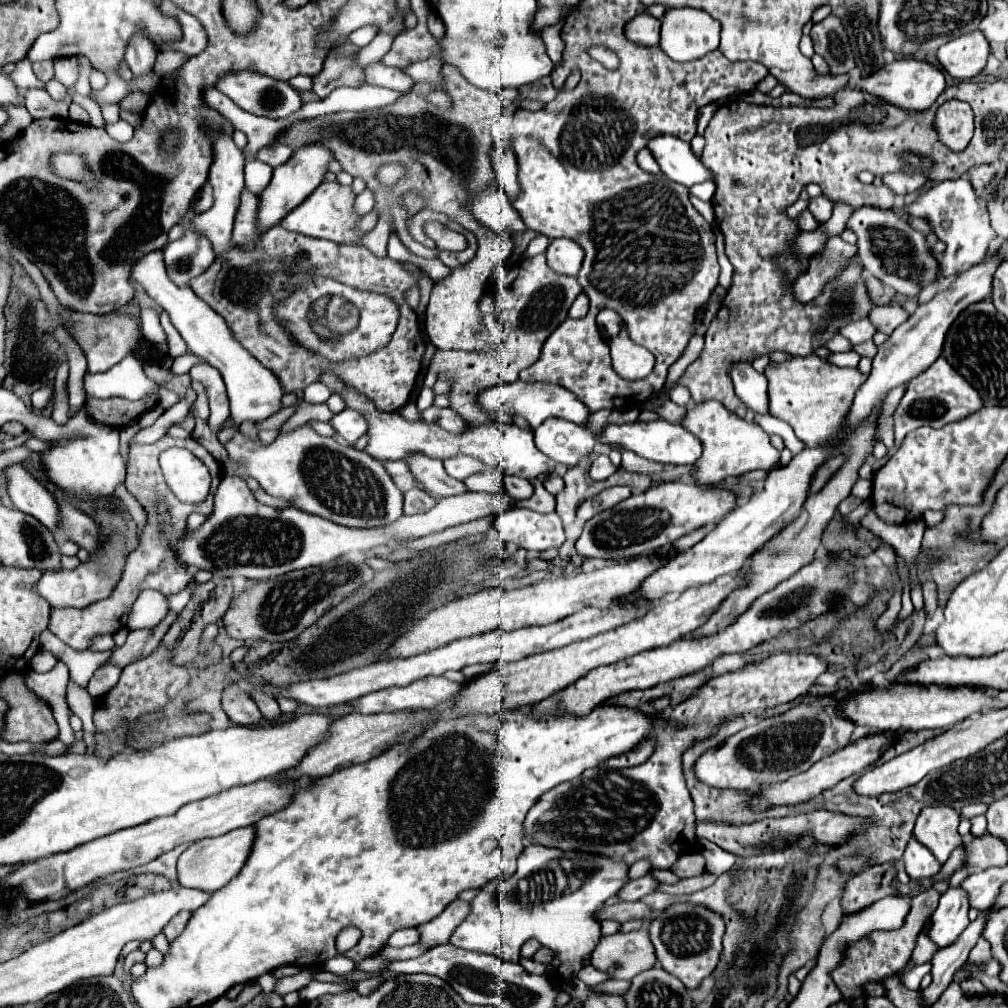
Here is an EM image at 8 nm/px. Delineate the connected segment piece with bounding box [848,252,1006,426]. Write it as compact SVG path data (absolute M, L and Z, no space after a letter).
M996 252L996 254L986 256L980 266L970 266L956 275L938 280L940 290L936 296L930 298L928 302L920 304L916 308L916 312L894 330L894 334L888 338L888 342L878 348L878 354L874 356L874 362L872 362L872 372L868 376L868 380L860 386L860 390L856 392L852 410L848 414L848 426L856 426L862 418L866 418L870 414L872 408L876 408L882 402L882 398L894 386L910 382L940 356L946 330L958 318L958 314L962 310L966 310L970 304L990 298L994 270L996 270L998 262L1002 262L1002 260L1006 260L1004 252Z

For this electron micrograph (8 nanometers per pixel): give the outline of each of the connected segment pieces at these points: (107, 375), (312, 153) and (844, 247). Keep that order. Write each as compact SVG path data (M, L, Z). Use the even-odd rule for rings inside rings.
M128 354L120 364L112 366L108 372L86 374L84 388L88 398L98 400L106 398L144 400L148 396L154 396L162 408L170 408L178 400L184 400L184 396L174 394L172 390L150 380L142 368L142 362L134 354Z
M312 144L312 146L300 148L298 152L294 152L294 156L286 164L274 168L274 176L272 176L270 184L258 196L258 214L256 214L258 230L264 232L264 230L280 224L286 214L290 214L298 204L302 204L322 182L322 178L326 174L326 166L332 158L334 156L328 148L324 148L320 144Z
M834 236L826 242L822 254L812 260L810 270L806 270L794 288L794 294L798 294L798 300L812 300L820 294L822 286L828 282L828 278L838 270L844 268L850 260L856 258L856 246L844 242L840 236Z

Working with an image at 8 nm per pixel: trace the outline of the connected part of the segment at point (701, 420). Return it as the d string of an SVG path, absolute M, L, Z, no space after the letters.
M716 400L702 402L700 406L690 408L682 424L704 444L704 454L696 462L696 476L700 484L718 484L728 476L742 476L752 470L772 472L780 468L780 452L770 444L770 436L756 422L748 422L736 416Z

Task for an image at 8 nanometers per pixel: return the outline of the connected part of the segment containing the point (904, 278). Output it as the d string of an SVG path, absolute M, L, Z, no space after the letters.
M860 206L848 218L846 228L858 236L858 258L866 272L882 280L882 284L892 286L898 294L918 296L924 286L938 280L938 260L926 244L926 236L908 224L910 214L902 214L904 216L898 216L894 210Z

